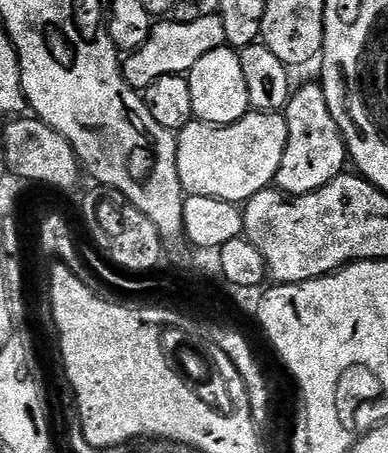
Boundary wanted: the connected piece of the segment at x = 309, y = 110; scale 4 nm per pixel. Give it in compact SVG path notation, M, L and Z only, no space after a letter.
M318 81L294 91L285 111L289 140L285 144L285 156L281 156L281 168L274 185L284 194L308 194L344 173L348 165L347 146L341 132L329 116L329 104L325 104L325 92Z

